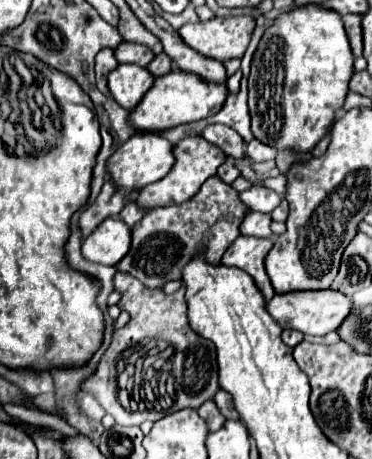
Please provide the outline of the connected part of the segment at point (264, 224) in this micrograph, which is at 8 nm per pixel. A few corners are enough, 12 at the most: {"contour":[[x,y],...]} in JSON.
{"contour":[[248,213],[240,233],[271,238],[270,213]]}

